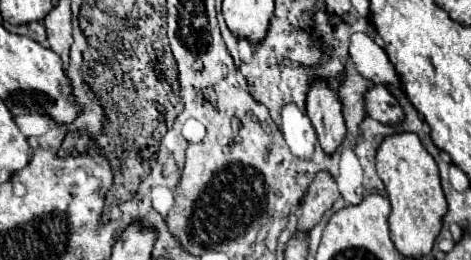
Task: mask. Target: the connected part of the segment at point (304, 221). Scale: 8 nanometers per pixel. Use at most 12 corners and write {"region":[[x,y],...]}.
{"region":[[319,173],[301,203],[297,229],[311,231],[339,199],[335,179]]}

